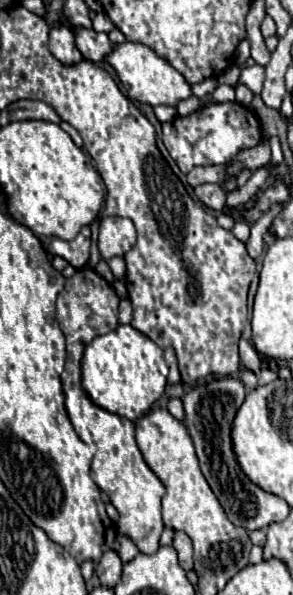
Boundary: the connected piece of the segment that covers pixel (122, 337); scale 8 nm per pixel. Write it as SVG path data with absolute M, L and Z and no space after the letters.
M118 325L116 331L96 337L84 349L80 369L82 389L92 403L132 421L150 411L152 403L165 392L169 371L164 351L132 325Z

